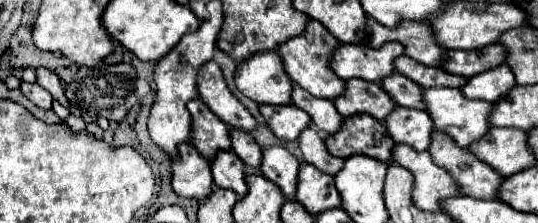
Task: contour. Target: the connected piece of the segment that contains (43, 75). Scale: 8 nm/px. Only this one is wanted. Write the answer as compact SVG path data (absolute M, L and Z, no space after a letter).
M38 68L36 72L38 72L38 84L40 84L42 88L46 88L62 106L68 108L68 102L66 102L66 98L64 98L64 90L62 90L60 78L58 78L52 70L48 70L48 68Z

